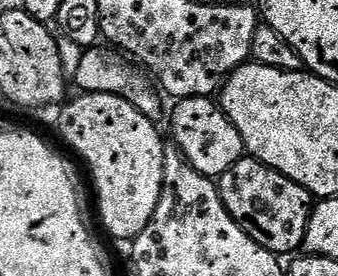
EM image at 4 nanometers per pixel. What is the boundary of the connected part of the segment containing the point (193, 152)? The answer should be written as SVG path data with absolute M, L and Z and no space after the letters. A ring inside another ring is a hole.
M197 95L179 99L173 106L174 112L170 115L170 131L174 134L172 143L190 162L192 169L204 173L210 179L217 180L219 175L228 173L228 169L232 169L236 161L244 158L246 146L240 133L236 133L236 125L228 121L221 106L213 98Z

